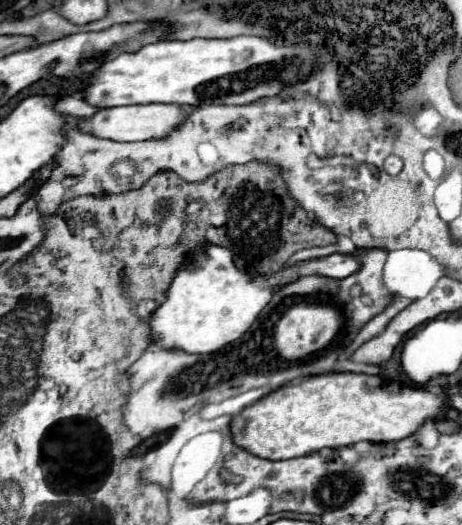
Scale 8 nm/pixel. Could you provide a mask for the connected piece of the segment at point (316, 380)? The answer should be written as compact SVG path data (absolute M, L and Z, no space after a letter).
M320 374L304 378L298 384L286 384L258 402L246 406L240 414L232 416L230 432L236 446L266 460L290 460L318 452L322 448L340 448L356 442L396 442L416 432L416 428L428 418L446 416L446 400L440 394L426 388L412 388L400 382L388 382L380 376L368 374Z

